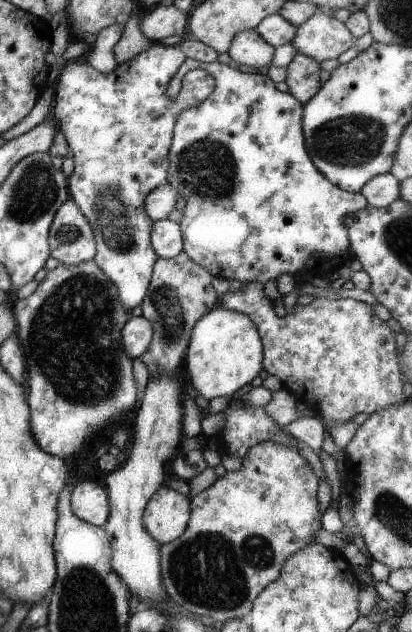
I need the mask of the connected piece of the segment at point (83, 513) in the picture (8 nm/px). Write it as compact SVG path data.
M93 478L71 484L70 508L76 518L94 526L103 526L108 518L107 492Z

